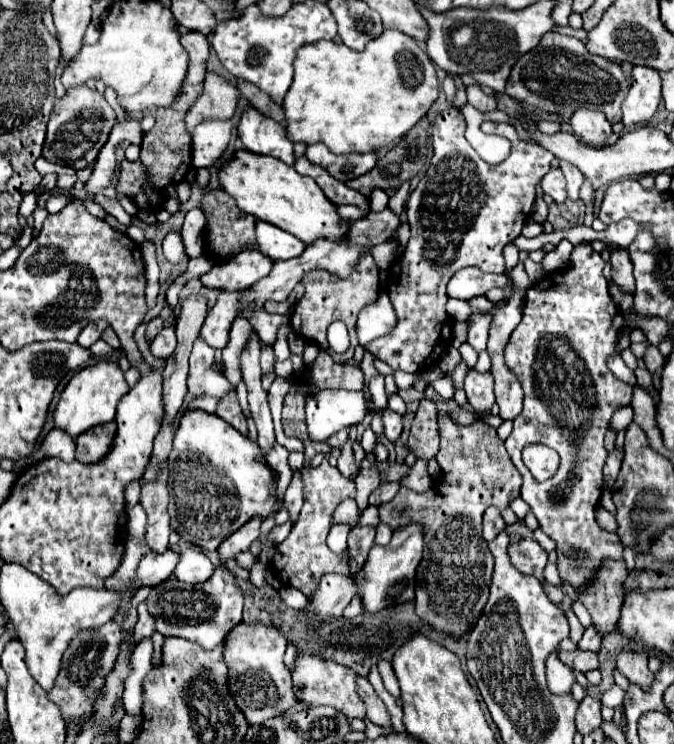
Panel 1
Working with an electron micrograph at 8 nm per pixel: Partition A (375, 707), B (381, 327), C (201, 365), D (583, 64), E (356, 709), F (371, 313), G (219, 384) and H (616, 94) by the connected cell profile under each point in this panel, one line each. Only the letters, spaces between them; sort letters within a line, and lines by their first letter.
A
B F
C G
D H
E

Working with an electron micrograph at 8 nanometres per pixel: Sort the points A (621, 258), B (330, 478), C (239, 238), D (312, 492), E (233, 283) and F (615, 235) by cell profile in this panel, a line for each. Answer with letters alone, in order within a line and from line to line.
A
B D
C
E
F

